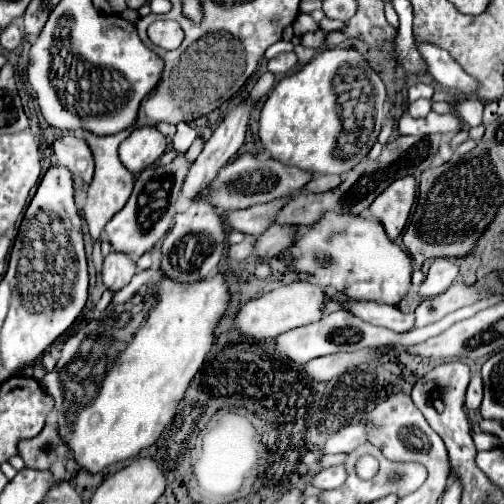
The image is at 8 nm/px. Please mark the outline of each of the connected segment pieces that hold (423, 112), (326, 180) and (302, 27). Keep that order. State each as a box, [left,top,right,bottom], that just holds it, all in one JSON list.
[[409,98,431,118],[299,176,343,194],[293,13,320,36]]

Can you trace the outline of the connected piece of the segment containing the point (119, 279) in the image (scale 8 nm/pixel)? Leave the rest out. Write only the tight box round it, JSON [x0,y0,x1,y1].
[103,250,137,292]

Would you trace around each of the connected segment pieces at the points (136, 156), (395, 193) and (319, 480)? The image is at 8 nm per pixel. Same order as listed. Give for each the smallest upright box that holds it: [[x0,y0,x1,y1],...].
[[119,126,167,174],[369,176,415,240],[313,466,347,490]]

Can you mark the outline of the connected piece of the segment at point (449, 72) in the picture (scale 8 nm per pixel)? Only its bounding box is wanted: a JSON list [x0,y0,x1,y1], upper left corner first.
[415,40,477,94]

